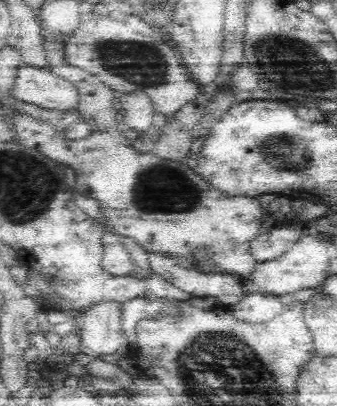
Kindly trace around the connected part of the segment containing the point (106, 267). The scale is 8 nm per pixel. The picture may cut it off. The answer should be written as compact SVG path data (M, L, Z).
M105 230L102 245L103 256L100 260L102 271L112 277L128 277L137 264L122 245L120 236L116 232Z

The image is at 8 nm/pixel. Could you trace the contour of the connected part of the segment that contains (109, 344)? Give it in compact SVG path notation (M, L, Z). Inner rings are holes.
M106 301L95 304L80 315L80 327L79 352L92 361L127 347L126 339L120 332L118 303Z

